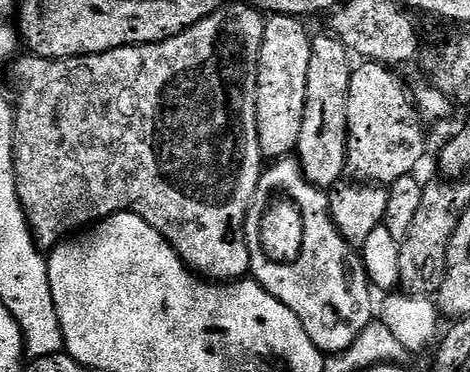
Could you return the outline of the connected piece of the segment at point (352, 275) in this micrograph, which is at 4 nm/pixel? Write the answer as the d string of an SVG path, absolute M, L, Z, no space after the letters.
M279 159L264 168L263 178L260 179L259 186L255 192L255 202L252 203L251 210L247 212L247 242L249 243L249 253L251 255L250 276L259 282L262 289L269 291L269 295L273 295L281 303L285 303L285 307L289 307L289 311L293 311L293 315L297 315L297 319L305 327L309 339L319 348L320 353L330 355L345 351L373 320L373 313L371 313L373 286L367 279L363 258L357 252L356 246L350 245L337 231L337 227L331 218L331 203L328 194L324 190L318 189L316 185L311 185L303 178L303 172L298 160Z

